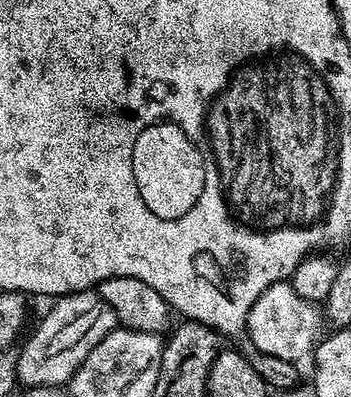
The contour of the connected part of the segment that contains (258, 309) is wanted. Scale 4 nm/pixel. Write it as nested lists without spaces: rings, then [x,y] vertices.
[[[292,282],[273,283],[251,305],[247,320],[247,337],[265,354],[297,363],[304,355],[313,351],[317,343],[317,334],[321,331],[323,315],[314,304],[303,301],[295,293]]]

